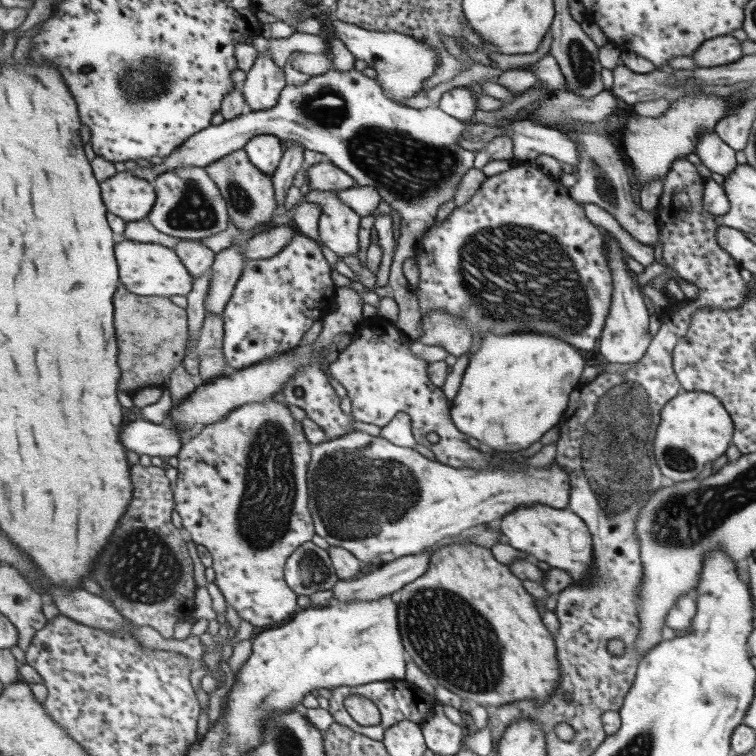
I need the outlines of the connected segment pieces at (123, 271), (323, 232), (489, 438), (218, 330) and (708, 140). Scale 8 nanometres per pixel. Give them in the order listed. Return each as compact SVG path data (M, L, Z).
M119 238L116 243L116 257L120 266L120 283L139 296L187 297L193 291L196 278L181 262L181 258L175 254L175 250L167 248L164 244L143 243Z
M310 188L304 200L319 203L323 214L317 222L321 243L337 257L358 255L360 246L361 219L345 200L339 198L339 191L315 190Z
M489 332L479 345L479 350L473 349L470 353L463 386L459 390L459 396L456 395L451 402L452 420L457 428L461 428L461 432L483 442L482 447L500 452L525 450L557 428L569 408L572 392L589 376L585 369L585 358L579 354L580 351L564 340L559 340L557 336L497 336L495 332Z
M207 313L195 352L200 358L199 377L202 384L228 376L231 368L224 354L224 318Z
M705 132L697 138L697 144L695 144L695 152L700 160L700 164L703 164L705 168L708 168L715 174L721 176L727 176L733 172L735 168L735 151L729 148L719 136L711 132Z

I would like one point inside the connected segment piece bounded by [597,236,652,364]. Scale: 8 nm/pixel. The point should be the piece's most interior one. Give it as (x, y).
(625, 339)

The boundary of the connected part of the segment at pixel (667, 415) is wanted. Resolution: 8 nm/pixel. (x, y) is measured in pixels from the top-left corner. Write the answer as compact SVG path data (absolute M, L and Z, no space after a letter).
M680 390L665 403L658 415L653 436L655 464L663 476L671 480L691 480L706 462L724 454L732 442L733 424L716 396L706 392Z

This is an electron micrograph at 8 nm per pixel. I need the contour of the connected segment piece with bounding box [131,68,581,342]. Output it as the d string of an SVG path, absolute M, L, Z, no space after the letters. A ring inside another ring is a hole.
M331 68L321 76L309 78L302 86L287 86L277 106L259 112L251 111L232 121L227 120L204 128L159 165L135 167L131 172L153 183L157 176L173 168L205 168L215 160L221 160L224 156L245 148L251 138L264 134L303 143L306 149L325 154L329 161L353 176L357 185L375 186L391 210L403 216L389 284L393 290L393 299L399 307L395 326L401 332L407 333L413 342L425 336L425 329L419 326L419 321L423 324L423 316L418 297L403 275L401 265L405 258L417 254L420 240L434 226L441 204L455 198L465 174L474 167L476 152L465 150L461 146L461 140L490 143L497 136L511 136L515 146L515 161L533 162L537 156L547 154L571 166L579 168L581 164L581 152L577 142L563 130L546 127L527 118L511 119L511 123L506 126L483 122L465 123L439 106L417 109L399 104L385 94L377 79L355 68L349 72Z

